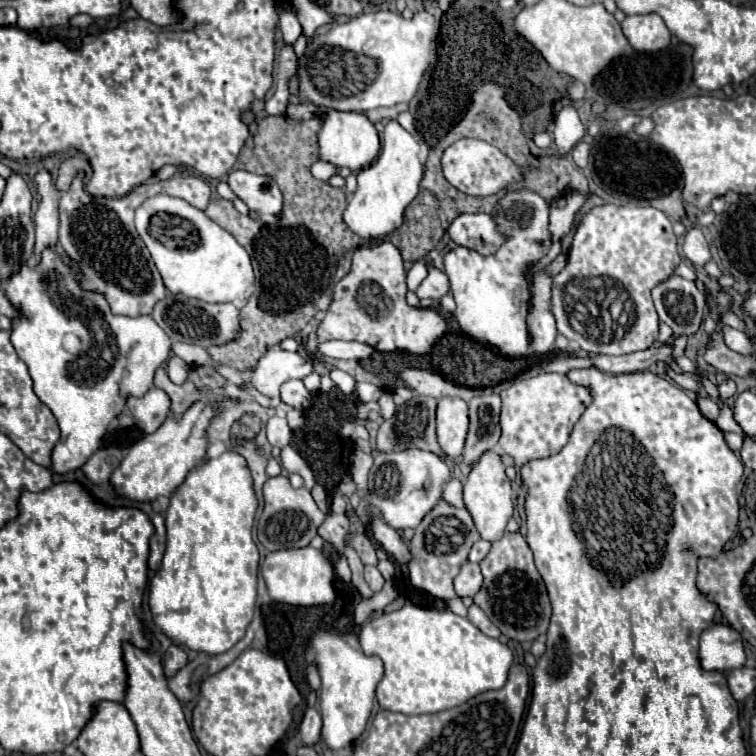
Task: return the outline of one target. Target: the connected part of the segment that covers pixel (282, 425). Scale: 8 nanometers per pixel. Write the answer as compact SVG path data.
M276 414L276 416L272 416L268 420L268 424L266 424L266 438L268 438L268 442L272 446L278 446L278 448L286 446L290 442L290 436L292 436L292 430L288 428L286 418L282 414Z

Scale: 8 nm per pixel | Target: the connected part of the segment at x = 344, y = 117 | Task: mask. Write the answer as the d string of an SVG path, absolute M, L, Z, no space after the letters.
M330 110L324 118L324 126L318 132L318 158L322 162L330 162L336 168L362 170L372 164L372 160L380 152L380 138L374 124L360 112L336 112Z

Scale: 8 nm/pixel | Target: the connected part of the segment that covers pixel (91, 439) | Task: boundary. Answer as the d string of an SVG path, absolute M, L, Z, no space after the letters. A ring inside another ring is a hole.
M52 250L44 254L38 266L24 266L20 274L8 278L8 282L4 282L4 290L8 300L22 314L18 320L12 320L12 344L16 348L16 354L24 360L24 364L30 370L36 396L54 412L62 430L62 436L56 442L50 458L50 472L62 476L82 468L90 454L100 448L102 438L108 432L112 420L116 420L116 416L124 410L128 394L140 396L152 388L156 368L162 366L166 358L170 358L172 340L152 320L152 316L114 316L106 298L100 298L100 294L80 290L72 266L62 262L58 254L52 254ZM70 334L80 340L80 350L74 354L64 344L66 336Z

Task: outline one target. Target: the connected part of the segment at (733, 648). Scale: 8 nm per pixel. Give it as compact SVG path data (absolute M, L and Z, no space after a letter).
M714 624L700 636L700 666L704 670L730 672L742 668L746 654L740 634L724 624Z

